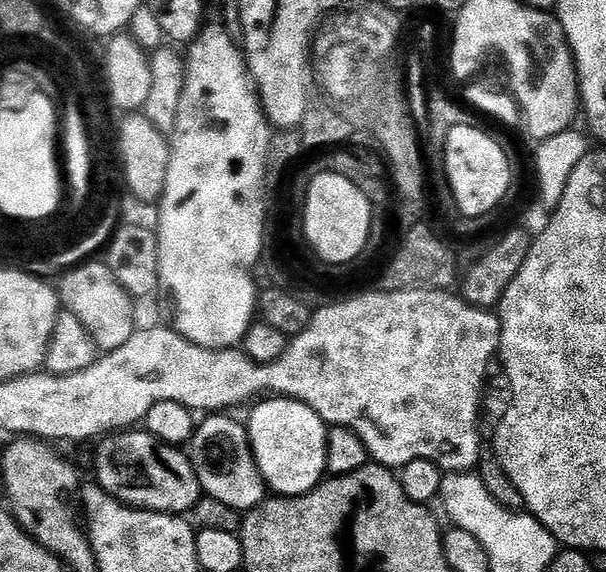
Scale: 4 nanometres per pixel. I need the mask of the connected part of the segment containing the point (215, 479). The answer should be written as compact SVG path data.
M208 416L208 418L199 423L196 427L196 436L194 439L194 447L196 446L196 454L191 455L193 466L196 467L196 475L200 481L201 491L207 497L214 500L222 500L222 504L230 504L230 508L241 512L247 512L260 505L265 501L264 482L266 486L266 478L262 473L261 463L258 461L257 455L254 453L254 442L244 431L244 426L240 422L235 422L232 418L224 418L228 416Z

